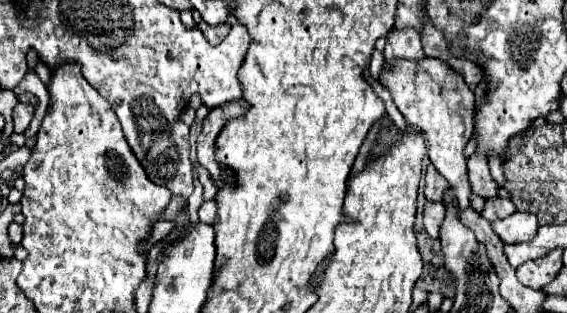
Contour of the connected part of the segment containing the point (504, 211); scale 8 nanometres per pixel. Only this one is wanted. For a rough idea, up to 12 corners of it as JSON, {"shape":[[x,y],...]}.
{"shape":[[486,198],[480,214],[488,222],[510,216],[510,198]]}

